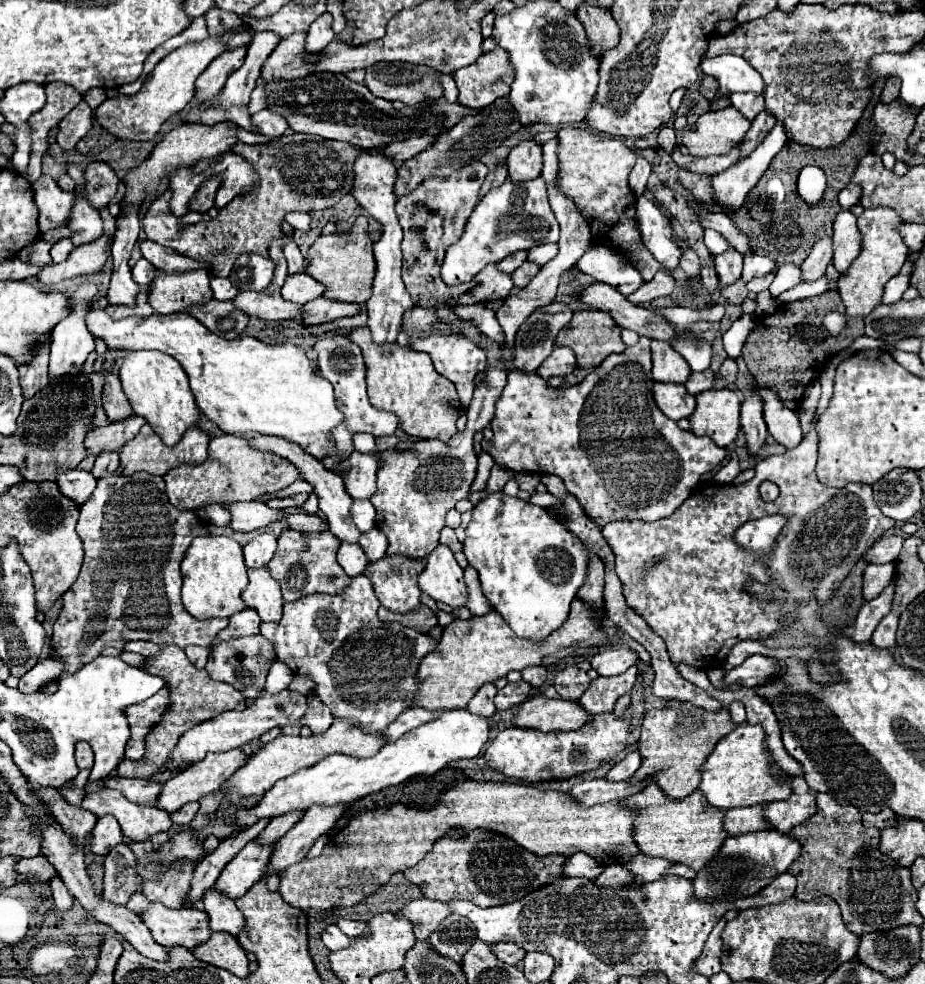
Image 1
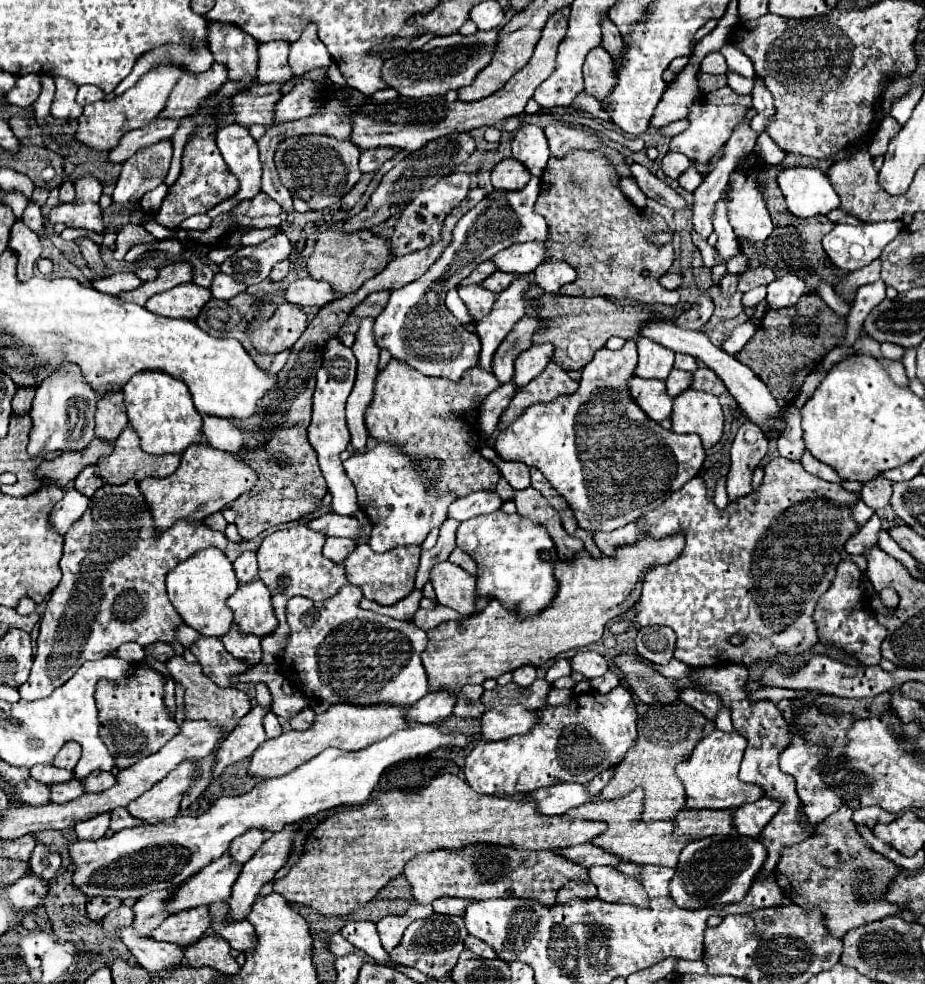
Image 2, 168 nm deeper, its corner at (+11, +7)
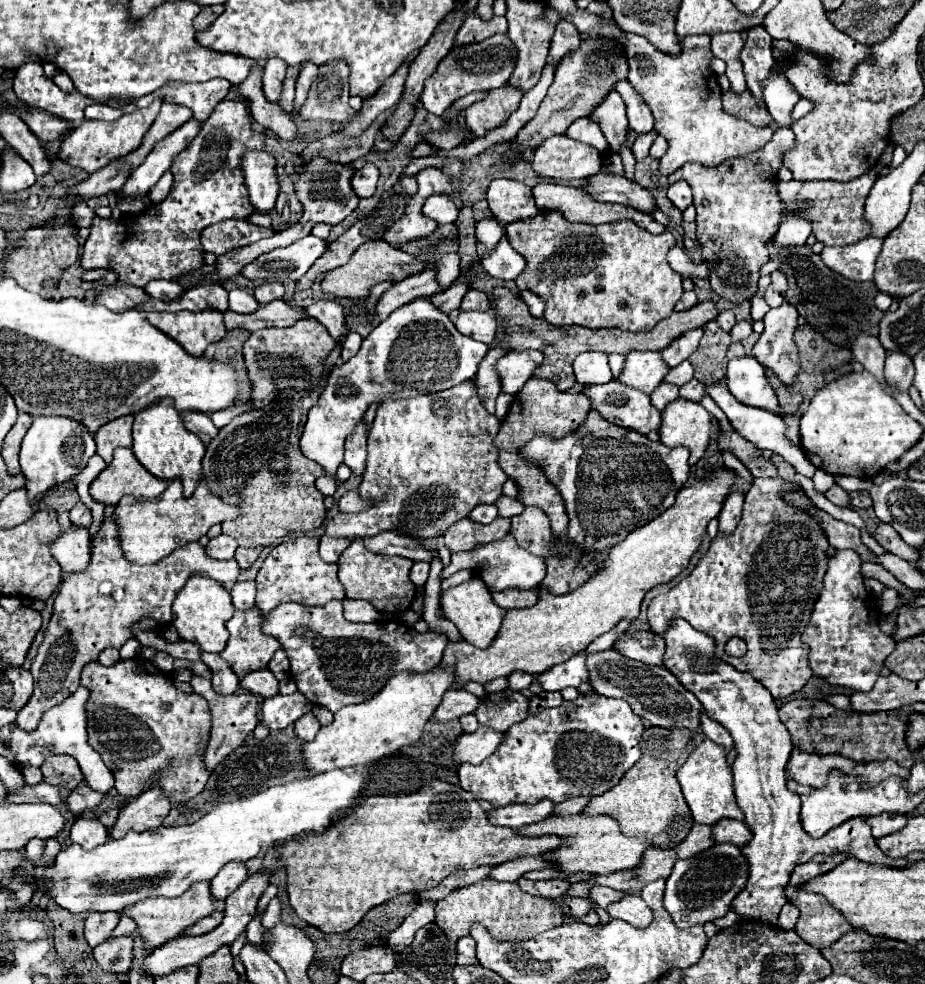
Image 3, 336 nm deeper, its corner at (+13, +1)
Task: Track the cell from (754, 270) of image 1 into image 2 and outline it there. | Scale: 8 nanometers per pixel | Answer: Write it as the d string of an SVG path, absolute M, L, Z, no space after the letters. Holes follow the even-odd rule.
M726 274L720 280L720 290L722 290L724 298L730 298L736 292L736 282L738 282L738 274Z

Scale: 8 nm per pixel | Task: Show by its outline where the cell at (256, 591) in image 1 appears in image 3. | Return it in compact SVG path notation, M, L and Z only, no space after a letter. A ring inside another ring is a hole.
M256 606L236 610L226 622L226 628L230 632L230 640L220 656L230 664L238 678L244 676L244 672L266 668L268 660L280 648L280 642L274 636L264 634L262 614Z

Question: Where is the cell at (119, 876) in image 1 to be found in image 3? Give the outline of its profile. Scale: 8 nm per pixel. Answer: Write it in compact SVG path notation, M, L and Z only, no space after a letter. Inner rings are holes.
M92 912L92 914L88 914L88 918L84 922L84 936L86 936L88 944L94 948L94 946L102 944L106 938L110 938L118 920L120 920L118 912Z

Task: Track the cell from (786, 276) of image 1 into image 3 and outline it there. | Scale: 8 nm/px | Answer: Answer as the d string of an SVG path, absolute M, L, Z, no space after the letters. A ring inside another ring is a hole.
M748 320L736 322L736 326L730 330L730 336L732 336L732 340L736 340L736 342L740 342L742 338L748 338L750 334L752 334L752 324L750 324Z

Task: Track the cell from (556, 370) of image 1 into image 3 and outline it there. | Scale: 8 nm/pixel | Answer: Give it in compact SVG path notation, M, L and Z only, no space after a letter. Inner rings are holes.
M512 350L498 364L498 372L500 372L500 380L502 380L502 390L512 394L512 396L516 396L522 390L522 386L530 380L530 376L534 374L536 366L538 364L532 362L526 352Z

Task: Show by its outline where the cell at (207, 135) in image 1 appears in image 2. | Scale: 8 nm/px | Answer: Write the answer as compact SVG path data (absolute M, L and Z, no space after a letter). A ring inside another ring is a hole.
M256 84L252 90L236 94L232 100L232 110L240 126L262 124L270 126L274 122L274 102L282 98L284 84Z

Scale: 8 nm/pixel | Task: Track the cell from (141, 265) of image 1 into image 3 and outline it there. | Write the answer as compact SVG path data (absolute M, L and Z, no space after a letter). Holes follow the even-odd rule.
M152 280L144 286L144 290L152 298L160 298L160 300L174 300L176 296L180 296L184 292L184 288L172 280Z

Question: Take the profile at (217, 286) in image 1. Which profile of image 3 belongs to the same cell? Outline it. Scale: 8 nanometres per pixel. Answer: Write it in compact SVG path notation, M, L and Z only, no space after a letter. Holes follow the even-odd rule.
M232 288L228 292L228 304L230 304L230 310L234 312L240 312L240 314L248 314L248 312L254 312L256 310L256 298L252 292L248 292L246 288Z

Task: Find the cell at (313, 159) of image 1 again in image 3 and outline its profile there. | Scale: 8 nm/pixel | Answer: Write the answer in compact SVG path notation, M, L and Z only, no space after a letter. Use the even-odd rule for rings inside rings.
M316 156L310 162L296 166L296 170L298 170L298 180L294 182L294 190L304 208L310 228L318 222L338 224L346 216L350 216L352 210L358 206L358 196L352 190L352 176L354 176L352 164L338 164L330 162L328 158Z

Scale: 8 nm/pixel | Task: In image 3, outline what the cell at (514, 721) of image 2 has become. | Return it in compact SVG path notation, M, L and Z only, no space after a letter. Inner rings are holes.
M480 726L472 734L462 734L454 744L454 760L460 764L480 764L488 756L492 756L504 740L504 732L498 732L490 726Z

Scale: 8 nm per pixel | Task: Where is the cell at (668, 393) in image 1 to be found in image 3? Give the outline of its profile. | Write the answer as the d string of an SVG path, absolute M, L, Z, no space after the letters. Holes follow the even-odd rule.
M618 380L588 386L584 388L584 394L590 396L592 406L602 412L608 422L614 422L618 426L648 434L652 430L658 430L662 424L662 412L654 408L650 396L636 388L624 386Z

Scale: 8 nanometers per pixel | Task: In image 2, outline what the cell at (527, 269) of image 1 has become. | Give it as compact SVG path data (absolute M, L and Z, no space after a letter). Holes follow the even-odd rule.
M496 270L494 274L490 274L490 278L486 278L486 280L482 282L482 286L486 286L486 290L498 294L498 292L502 292L506 286L510 286L510 282L514 282L514 278L518 278L518 276Z

